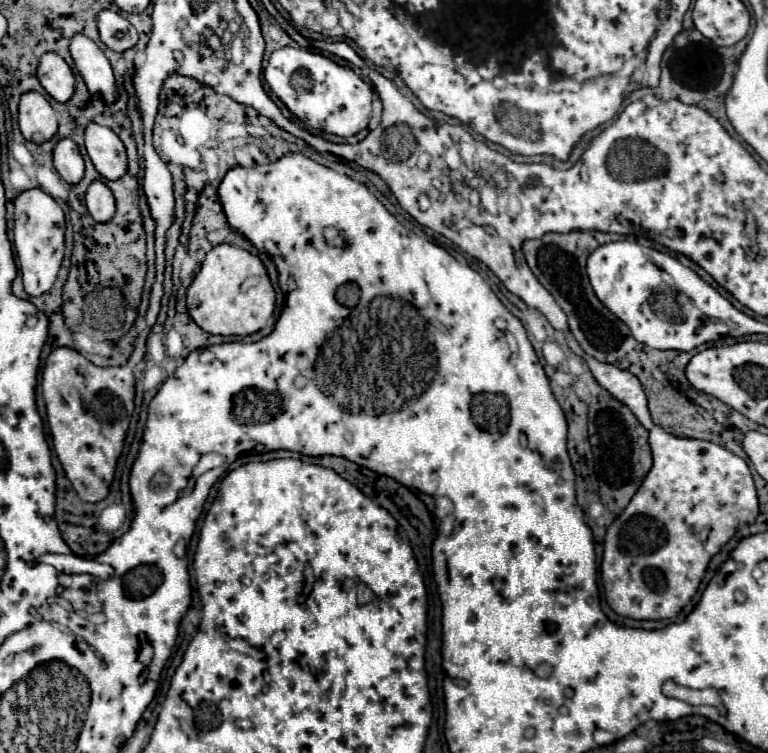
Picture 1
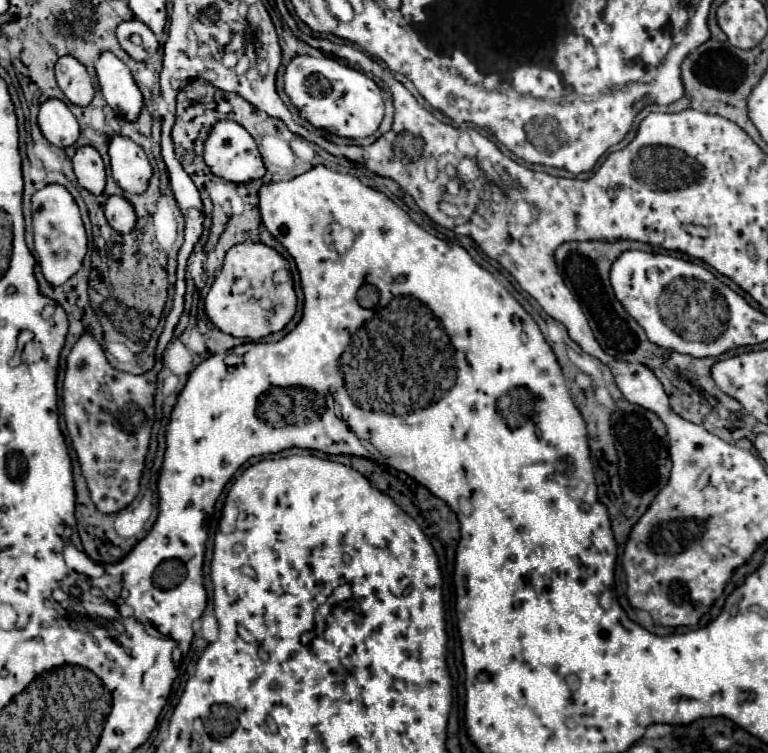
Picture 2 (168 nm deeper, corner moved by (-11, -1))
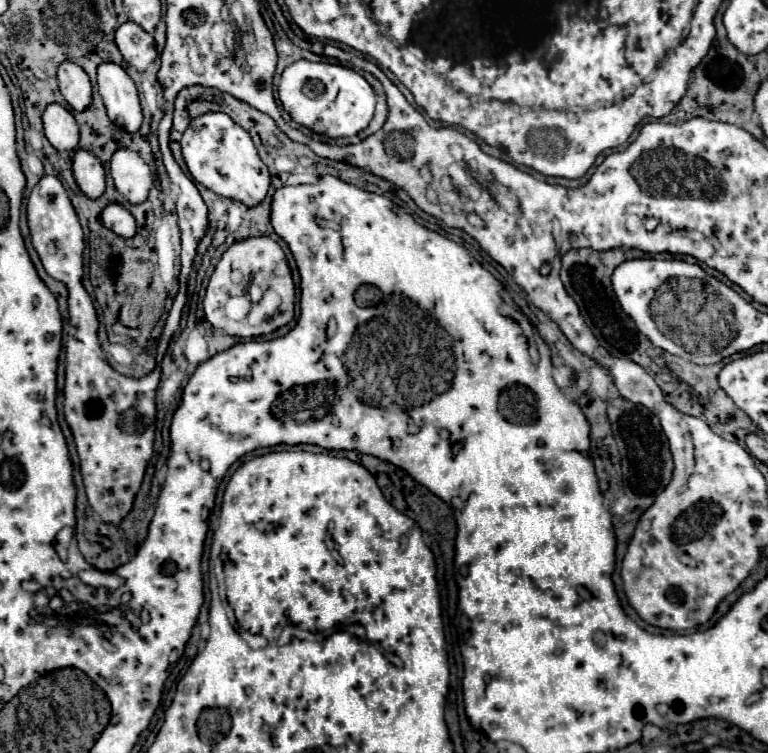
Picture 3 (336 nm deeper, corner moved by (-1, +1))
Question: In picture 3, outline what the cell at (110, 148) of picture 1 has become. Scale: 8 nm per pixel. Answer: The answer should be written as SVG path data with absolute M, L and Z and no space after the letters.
M118 148L112 154L110 176L116 190L132 204L144 202L154 184L148 164L138 156L138 152L128 148Z

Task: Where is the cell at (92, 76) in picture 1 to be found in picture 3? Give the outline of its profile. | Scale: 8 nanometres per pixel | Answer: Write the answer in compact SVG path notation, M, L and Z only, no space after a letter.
M104 62L98 66L98 92L110 120L126 132L136 132L142 124L138 90L122 66Z

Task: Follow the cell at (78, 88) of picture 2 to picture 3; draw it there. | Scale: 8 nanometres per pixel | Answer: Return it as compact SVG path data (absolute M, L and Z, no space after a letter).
M62 62L58 66L58 88L64 96L64 100L74 108L74 110L84 110L92 102L92 86L88 74L76 66L74 62Z

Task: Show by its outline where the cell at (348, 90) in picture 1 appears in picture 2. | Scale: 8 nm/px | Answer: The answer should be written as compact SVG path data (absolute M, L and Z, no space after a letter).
M296 56L286 68L284 90L290 102L312 126L332 130L344 138L366 138L374 134L384 118L382 90L364 72L354 70L334 58Z

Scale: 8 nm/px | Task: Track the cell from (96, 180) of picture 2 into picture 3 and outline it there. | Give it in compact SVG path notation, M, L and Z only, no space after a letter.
M76 150L74 162L72 162L72 172L78 188L88 196L88 198L98 198L102 196L106 188L104 180L104 170L100 160L90 154L88 150Z

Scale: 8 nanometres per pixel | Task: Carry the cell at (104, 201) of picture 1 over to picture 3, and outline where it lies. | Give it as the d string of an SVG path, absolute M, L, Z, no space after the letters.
M108 204L102 210L102 224L122 238L132 238L136 234L136 222L132 214L120 204Z

